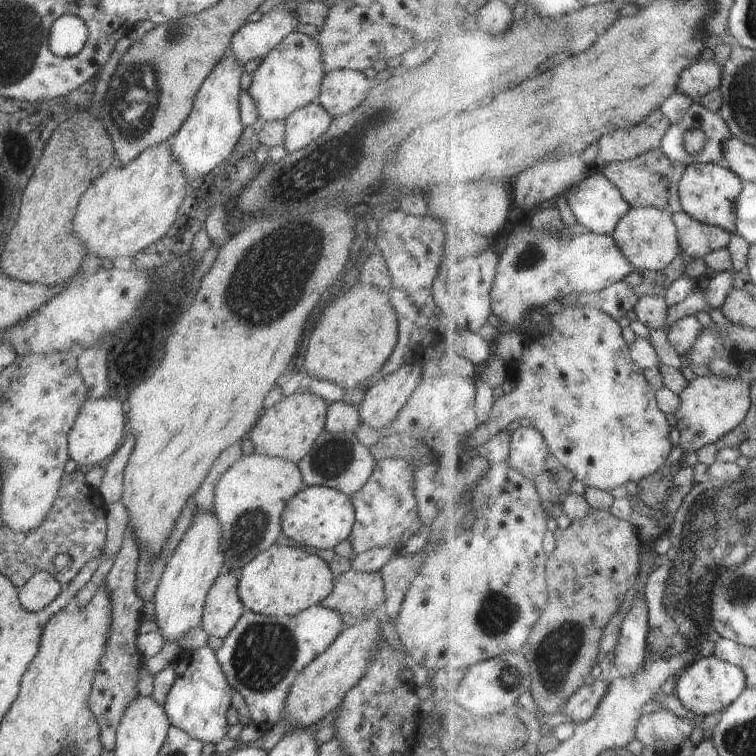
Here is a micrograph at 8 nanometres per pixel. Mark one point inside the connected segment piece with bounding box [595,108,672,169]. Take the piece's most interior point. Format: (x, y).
(622, 145)

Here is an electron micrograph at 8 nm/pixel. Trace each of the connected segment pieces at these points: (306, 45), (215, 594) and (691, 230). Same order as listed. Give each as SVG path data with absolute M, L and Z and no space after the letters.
M291 32L263 57L262 63L252 74L248 89L258 110L258 124L268 121L284 122L295 110L308 106L318 99L321 80L324 78L322 50L316 37L302 32Z
M227 567L213 582L212 588L208 590L204 612L202 612L201 625L208 636L224 640L231 630L234 630L236 623L243 615L244 606L237 594L239 577L233 567Z
M685 211L675 214L676 224L680 227L682 253L689 254L690 259L704 258L714 251L727 249L732 242L733 232L700 222Z

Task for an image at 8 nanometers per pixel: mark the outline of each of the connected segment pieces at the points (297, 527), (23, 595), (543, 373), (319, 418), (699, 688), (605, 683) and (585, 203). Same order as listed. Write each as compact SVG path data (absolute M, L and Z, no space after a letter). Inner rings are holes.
M323 486L302 488L287 502L281 518L282 533L309 551L333 549L340 542L344 542L350 536L354 522L356 517L351 497Z
M40 571L17 587L17 592L24 610L40 612L62 592L62 585L49 572Z
M576 304L570 307L564 306L563 310L559 314L551 315L547 314L549 321L553 323L554 330L549 333L544 333L541 338L534 344L530 344L524 352L524 358L521 358L521 378L518 380L517 387L511 393L505 394L504 396L496 399L493 413L490 422L486 426L481 426L480 430L476 431L476 434L466 435L465 437L458 438L452 446L461 452L467 453L470 456L479 447L488 444L494 436L502 432L503 429L514 427L517 420L527 418L531 420L533 426L535 426L545 436L547 443L550 446L550 450L554 453L554 456L558 457L558 460L565 464L575 474L575 478L581 480L586 486L596 487L600 490L611 491L618 486L624 486L628 482L640 483L645 478L651 477L652 474L659 472L665 465L670 461L670 454L674 450L674 444L670 438L670 432L672 432L672 426L670 426L670 418L666 416L663 411L663 407L660 406L657 389L648 382L646 378L646 372L643 368L640 368L630 352L631 344L626 342L624 338L624 328L622 324L616 320L610 314L606 314L603 310L598 310L593 306L582 306Z
M297 392L284 398L269 409L264 409L256 424L250 429L248 437L254 444L254 453L276 456L297 464L304 458L318 435L325 429L327 415L326 401L311 392Z
M714 654L711 657L702 657L679 676L675 691L688 710L696 712L697 715L706 716L724 712L734 705L749 687L747 680L743 666L738 666L732 661L725 661Z
M598 678L593 685L584 685L564 706L564 714L570 716L576 724L586 722L596 716L598 708L610 690L612 680Z
M605 172L592 174L584 180L580 180L564 196L579 224L587 226L590 231L604 236L612 236L623 218L633 209L627 198L624 198L620 186L616 186Z

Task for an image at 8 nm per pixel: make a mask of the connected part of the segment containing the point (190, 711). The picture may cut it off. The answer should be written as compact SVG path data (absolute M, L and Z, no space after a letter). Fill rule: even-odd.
M206 646L188 650L182 648L174 658L176 680L162 704L172 725L206 744L216 744L228 732L226 712L231 706L232 688L218 662L216 650Z

